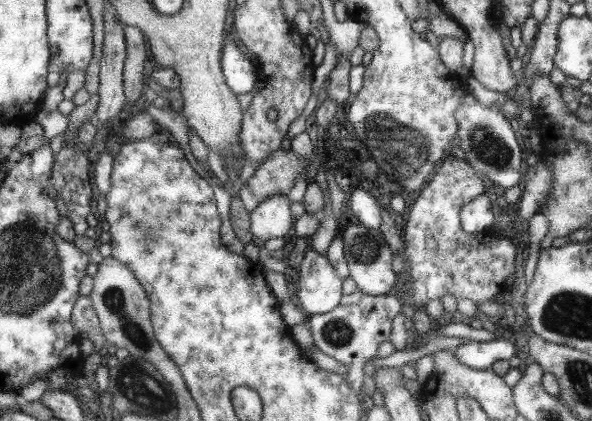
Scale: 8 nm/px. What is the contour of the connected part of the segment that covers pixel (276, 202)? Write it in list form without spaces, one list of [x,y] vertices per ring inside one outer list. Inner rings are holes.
[[[277,193],[277,195],[273,194],[271,197],[267,197],[250,213],[251,234],[264,242],[288,235],[295,221],[291,218],[290,205],[291,202],[287,199],[287,194]]]

